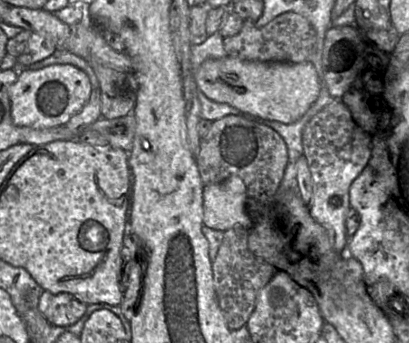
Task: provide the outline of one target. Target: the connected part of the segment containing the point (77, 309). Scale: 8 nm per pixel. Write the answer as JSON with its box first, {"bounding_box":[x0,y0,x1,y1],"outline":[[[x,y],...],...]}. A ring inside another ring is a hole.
{"bounding_box":[37,290,87,326],"outline":[[[44,290],[39,297],[37,308],[50,324],[68,326],[84,315],[87,304],[69,293],[52,294]]]}

